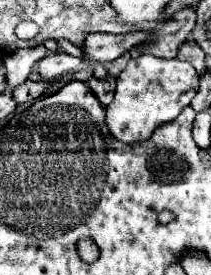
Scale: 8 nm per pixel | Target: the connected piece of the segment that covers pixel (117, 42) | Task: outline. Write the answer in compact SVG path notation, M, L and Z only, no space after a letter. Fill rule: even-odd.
M131 31L125 35L113 35L113 33L91 33L85 39L83 57L95 59L99 63L107 63L117 59L119 55L127 53L131 47L145 43L151 37L151 33L145 31Z

